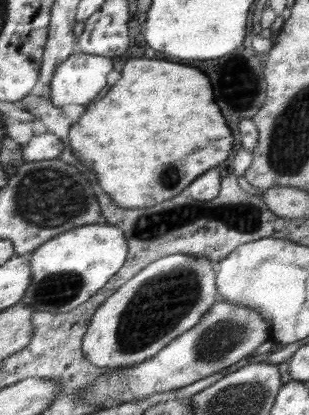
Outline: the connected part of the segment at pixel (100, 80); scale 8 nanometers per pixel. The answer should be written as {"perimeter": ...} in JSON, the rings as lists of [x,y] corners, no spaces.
{"perimeter":[[[76,50],[55,70],[48,93],[50,103],[61,108],[70,103],[85,106],[95,101],[107,85],[107,76],[113,69],[111,59]]]}

